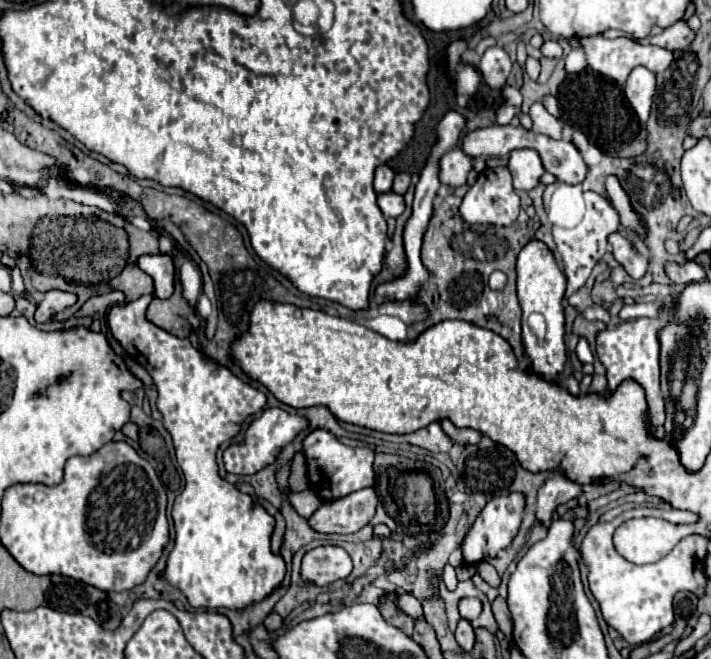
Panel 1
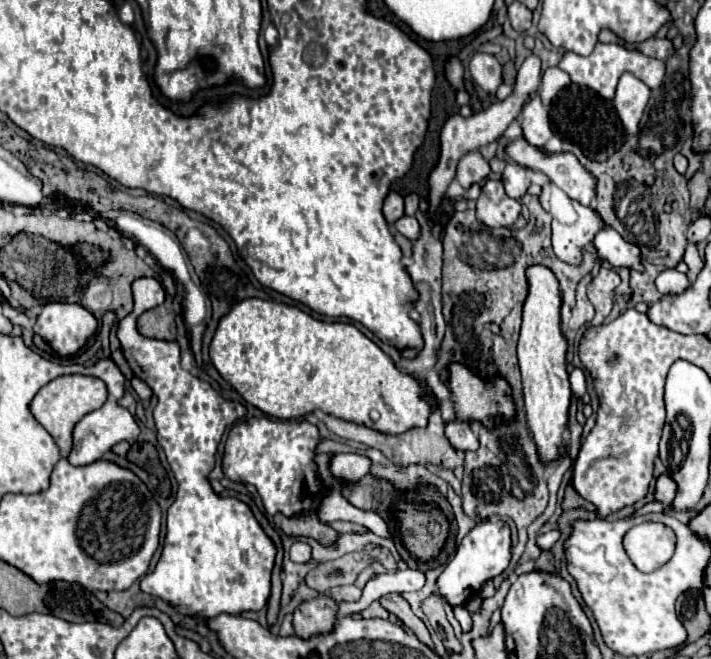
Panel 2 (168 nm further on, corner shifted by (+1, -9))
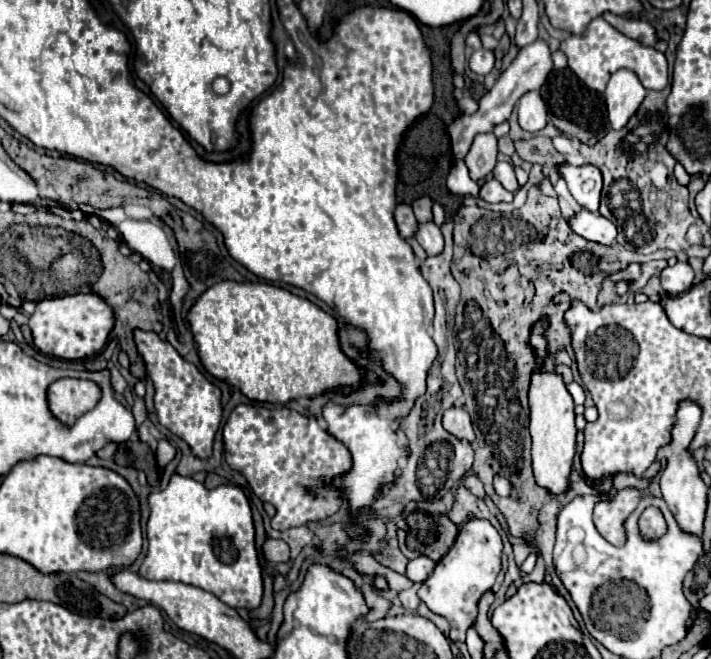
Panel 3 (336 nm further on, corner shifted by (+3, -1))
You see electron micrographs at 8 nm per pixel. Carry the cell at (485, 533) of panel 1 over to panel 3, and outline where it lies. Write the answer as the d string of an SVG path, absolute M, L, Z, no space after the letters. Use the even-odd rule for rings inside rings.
M468 520L464 528L460 530L454 546L448 550L448 554L436 564L434 572L428 576L426 582L422 582L418 596L426 606L448 618L452 630L450 636L452 640L464 640L466 638L466 628L474 624L476 620L476 606L480 596L492 588L500 568L502 568L502 538L498 530L488 522L488 520Z

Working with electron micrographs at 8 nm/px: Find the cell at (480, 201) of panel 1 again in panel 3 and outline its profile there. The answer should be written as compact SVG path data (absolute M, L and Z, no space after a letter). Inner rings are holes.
M492 178L492 180L488 180L488 182L482 184L480 198L484 202L512 202L514 194L508 192L496 178Z

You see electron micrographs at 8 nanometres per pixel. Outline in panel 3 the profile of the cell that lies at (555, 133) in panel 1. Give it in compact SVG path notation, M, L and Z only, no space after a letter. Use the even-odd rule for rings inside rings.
M538 90L526 92L518 100L518 122L522 130L536 134L546 126L546 118L548 118L548 110Z

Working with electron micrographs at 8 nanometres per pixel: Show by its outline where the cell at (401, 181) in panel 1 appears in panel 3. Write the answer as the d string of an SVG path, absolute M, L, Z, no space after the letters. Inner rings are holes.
M422 196L422 198L416 198L412 202L412 208L414 208L414 216L420 220L420 222L428 222L432 220L432 200L428 196Z

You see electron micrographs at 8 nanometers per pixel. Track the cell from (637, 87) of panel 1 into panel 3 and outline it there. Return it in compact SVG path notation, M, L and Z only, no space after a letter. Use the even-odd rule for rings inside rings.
M622 68L612 74L604 98L608 108L608 120L614 130L620 130L628 124L628 120L642 104L644 96L646 96L646 88L640 84L638 76L632 70Z

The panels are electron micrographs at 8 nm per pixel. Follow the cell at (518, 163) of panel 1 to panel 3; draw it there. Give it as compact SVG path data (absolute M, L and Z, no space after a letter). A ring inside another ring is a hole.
M498 162L496 168L494 168L494 178L508 190L508 192L516 192L520 186L518 186L518 180L516 180L516 174L514 174L514 166L510 162Z

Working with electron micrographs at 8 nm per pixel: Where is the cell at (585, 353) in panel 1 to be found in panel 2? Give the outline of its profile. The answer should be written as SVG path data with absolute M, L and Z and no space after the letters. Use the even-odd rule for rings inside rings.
M574 368L570 374L570 388L572 388L572 396L576 400L580 400L586 394L586 376L580 368Z

